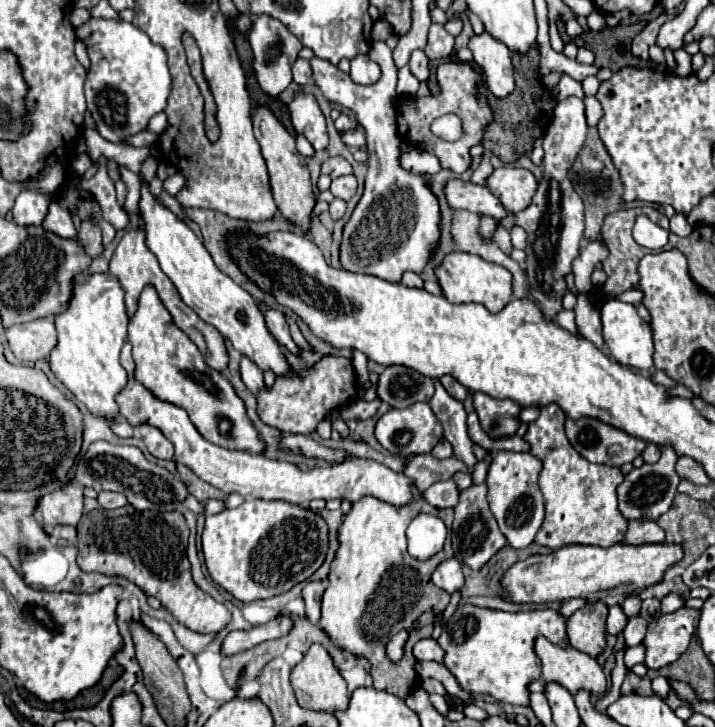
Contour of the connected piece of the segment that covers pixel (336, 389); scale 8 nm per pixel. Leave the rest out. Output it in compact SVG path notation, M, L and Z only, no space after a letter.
M325 354L319 362L315 362L311 368L303 372L291 368L291 376L277 376L275 384L271 388L259 390L255 398L257 398L257 414L265 424L279 428L283 432L313 434L319 422L325 420L331 410L349 406L351 402L357 400L357 394L359 384L351 358Z

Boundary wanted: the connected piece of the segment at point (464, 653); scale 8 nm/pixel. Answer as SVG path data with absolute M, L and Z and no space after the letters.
M461 604L447 620L447 628L437 642L445 650L443 664L463 690L471 694L491 694L509 704L529 706L527 684L541 678L541 662L533 652L533 640L537 636L545 636L551 642L565 646L565 618L559 616L557 610L501 612Z

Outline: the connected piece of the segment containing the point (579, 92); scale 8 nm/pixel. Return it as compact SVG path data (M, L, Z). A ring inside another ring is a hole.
M563 74L563 78L559 80L559 84L553 88L553 94L557 100L563 100L567 96L577 96L577 98L585 98L585 92L581 88L581 82L573 80L571 76Z

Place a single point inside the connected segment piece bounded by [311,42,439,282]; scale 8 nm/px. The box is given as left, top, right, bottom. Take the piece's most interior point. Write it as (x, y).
(395, 225)

